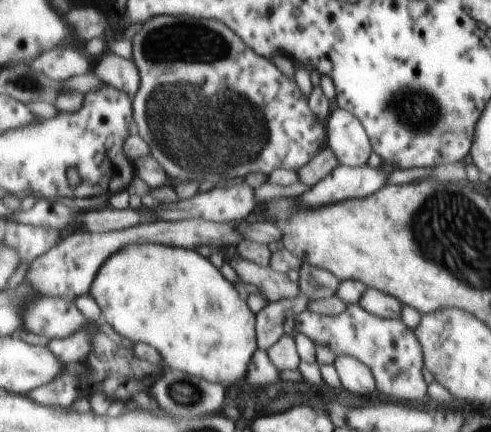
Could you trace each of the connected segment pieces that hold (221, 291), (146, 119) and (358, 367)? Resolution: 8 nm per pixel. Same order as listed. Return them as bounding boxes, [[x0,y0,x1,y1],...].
[[91,244,259,384],[131,16,327,184],[334,356,375,394]]

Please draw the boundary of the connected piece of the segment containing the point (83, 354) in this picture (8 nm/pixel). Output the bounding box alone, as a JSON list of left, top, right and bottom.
[47,320,99,366]

